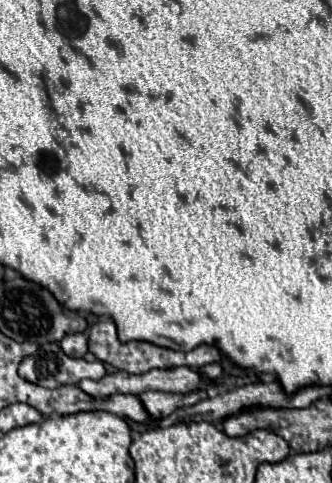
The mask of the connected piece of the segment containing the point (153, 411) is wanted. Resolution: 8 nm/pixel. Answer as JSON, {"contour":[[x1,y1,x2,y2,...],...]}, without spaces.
{"contour":[[145,391,139,395,139,401,153,421,161,421,169,417,175,409,195,405,197,401,205,397,207,397,205,391,193,391,187,395,175,395,175,393,165,393,165,391]]}

